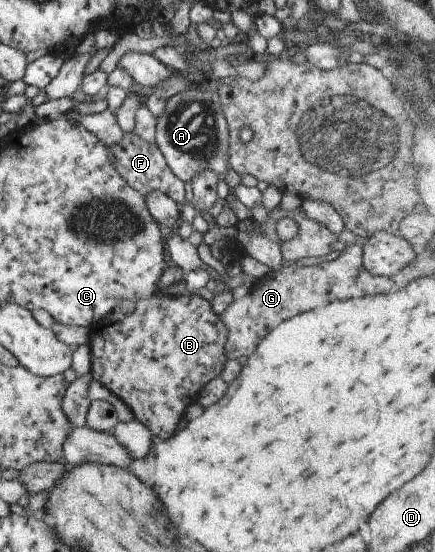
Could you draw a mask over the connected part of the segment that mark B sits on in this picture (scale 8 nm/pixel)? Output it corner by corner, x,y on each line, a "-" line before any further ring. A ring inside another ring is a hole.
156,293
152,297
144,297
144,299
138,299
138,301
125,299
118,302
118,305
108,313
104,315
102,319
98,319
96,323
89,325
90,329
90,371
92,379
95,379
106,387
106,389
115,395
130,409
132,415
134,415
134,420
139,421
152,435
163,439
171,436
175,430
178,421
185,415
186,408
191,405
198,395
198,391
208,383
211,379
218,377
224,362
227,358
224,355
227,344
227,333
226,327
218,319
217,315
212,313
212,308
210,307
210,302
200,296
195,294
186,295
186,297
176,297
169,295
162,295

